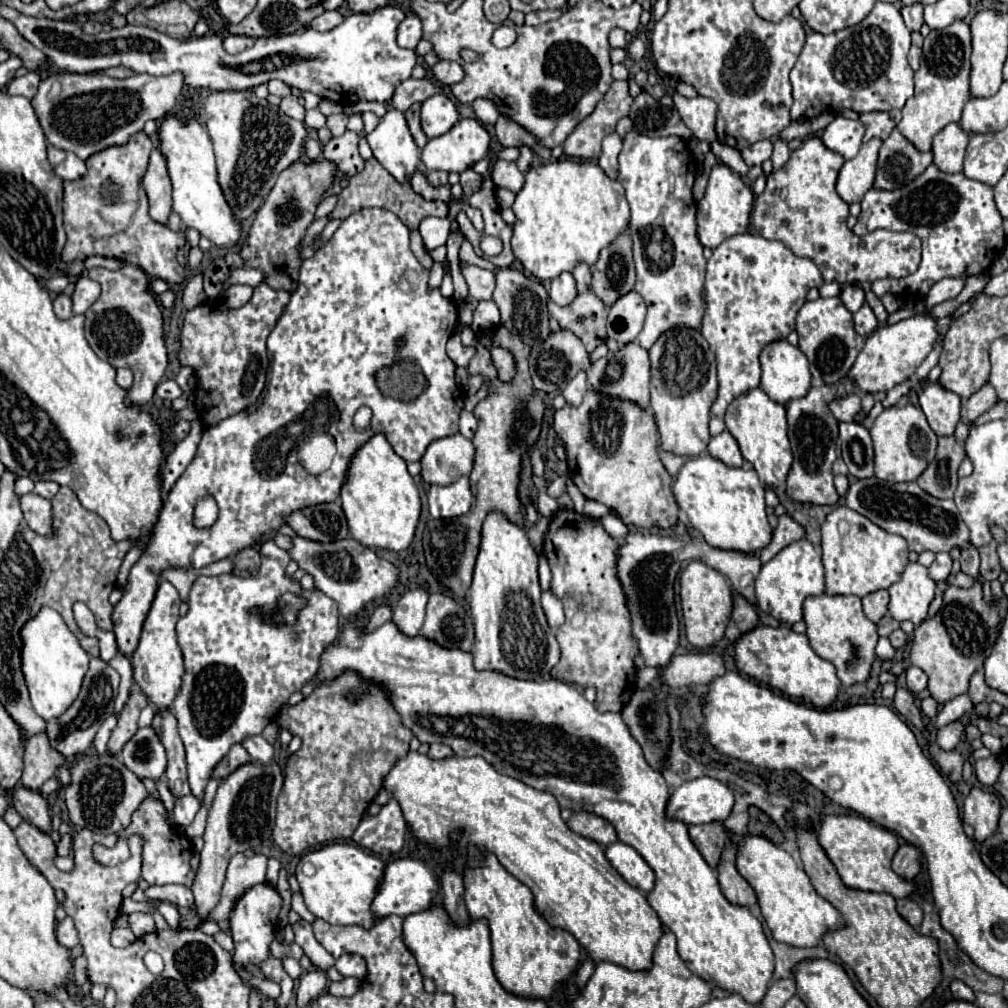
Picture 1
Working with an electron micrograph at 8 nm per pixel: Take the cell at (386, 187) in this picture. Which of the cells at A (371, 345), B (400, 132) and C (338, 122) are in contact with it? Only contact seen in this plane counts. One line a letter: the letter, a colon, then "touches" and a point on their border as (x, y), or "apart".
A: touches (385, 209)
B: touches (389, 171)
C: apart

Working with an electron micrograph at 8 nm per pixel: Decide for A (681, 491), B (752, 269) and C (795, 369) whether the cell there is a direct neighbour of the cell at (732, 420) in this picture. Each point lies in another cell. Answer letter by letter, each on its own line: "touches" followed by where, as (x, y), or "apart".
A: touches (758, 478)
B: touches (737, 397)
C: touches (769, 397)

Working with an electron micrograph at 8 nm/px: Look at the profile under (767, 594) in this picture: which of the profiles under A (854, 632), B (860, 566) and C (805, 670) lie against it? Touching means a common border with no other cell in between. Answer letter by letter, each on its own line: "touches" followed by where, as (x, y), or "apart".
A: touches (805, 600)
B: touches (824, 569)
C: touches (785, 624)

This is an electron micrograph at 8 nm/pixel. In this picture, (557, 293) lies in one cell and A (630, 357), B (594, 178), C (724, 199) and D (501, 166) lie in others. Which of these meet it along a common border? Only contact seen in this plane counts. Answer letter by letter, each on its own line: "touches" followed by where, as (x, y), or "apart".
A: apart
B: touches (561, 273)
C: apart
D: apart

